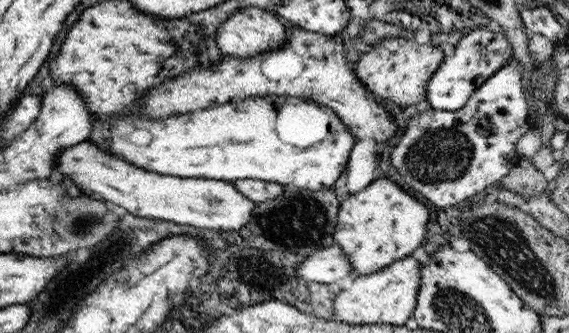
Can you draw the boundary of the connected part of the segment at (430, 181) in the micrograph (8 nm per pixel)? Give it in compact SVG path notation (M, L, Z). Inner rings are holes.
M513 58L475 89L462 109L449 112L430 108L412 116L391 154L393 167L397 168L409 187L423 195L428 202L433 202L433 206L447 208L473 198L491 185L499 185L513 166L520 162L521 158L516 151L517 141L522 134L534 127L526 92L522 86L523 73L524 66Z

